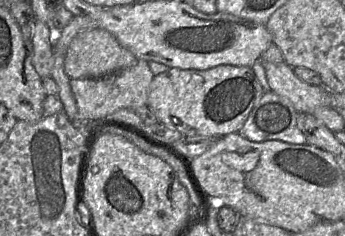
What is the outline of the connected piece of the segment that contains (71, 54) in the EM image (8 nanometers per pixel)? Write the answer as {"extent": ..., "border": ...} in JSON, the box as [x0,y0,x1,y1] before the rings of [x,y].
{"extent":[64,27,137,79],"border":[[[100,27],[80,32],[70,42],[64,58],[64,70],[70,79],[101,78],[134,65],[137,62],[129,50],[124,48],[107,30]]]}

